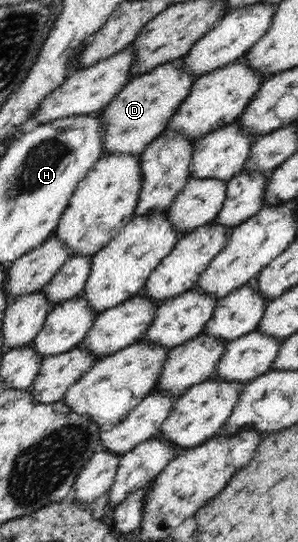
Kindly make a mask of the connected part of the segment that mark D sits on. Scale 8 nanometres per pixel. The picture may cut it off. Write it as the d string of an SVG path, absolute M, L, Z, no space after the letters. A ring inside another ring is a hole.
M168 61L156 66L148 72L133 76L130 82L116 94L116 98L100 113L106 121L106 134L104 134L104 152L106 154L120 153L140 155L146 147L167 128L170 118L176 114L188 94L196 75L186 69L186 61Z

